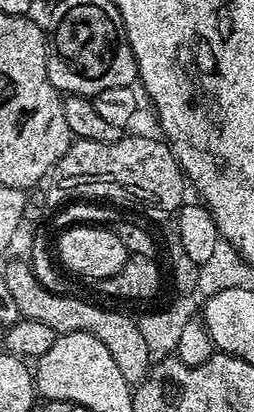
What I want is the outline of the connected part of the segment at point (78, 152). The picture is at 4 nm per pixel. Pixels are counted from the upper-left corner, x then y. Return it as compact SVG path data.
M123 135L116 142L92 142L75 139L69 150L58 159L54 171L48 180L50 188L45 189L47 205L62 204L65 200L78 200L83 196L86 200L131 200L134 204L147 204L150 208L159 208L162 212L177 213L184 203L187 181L184 179L182 167L165 139L153 140L150 136Z

